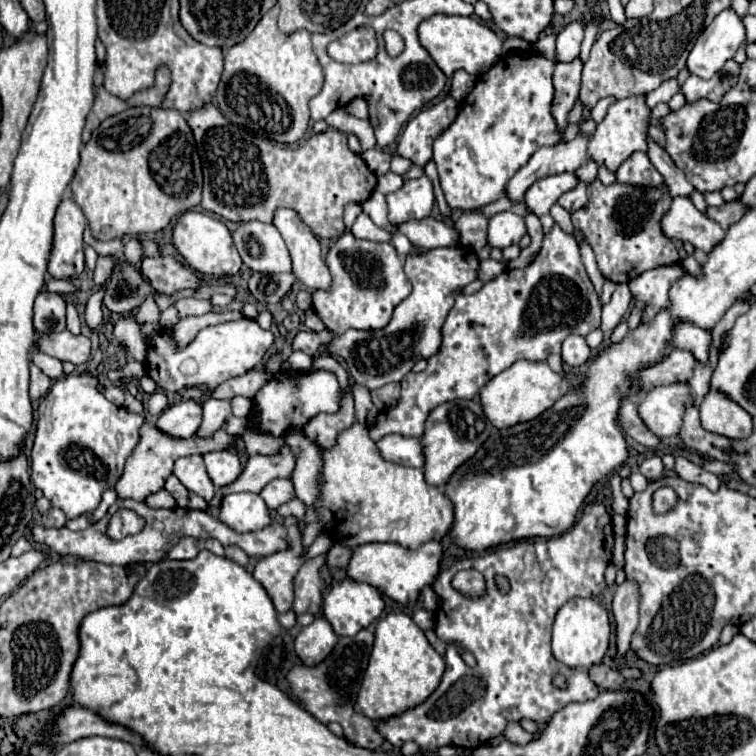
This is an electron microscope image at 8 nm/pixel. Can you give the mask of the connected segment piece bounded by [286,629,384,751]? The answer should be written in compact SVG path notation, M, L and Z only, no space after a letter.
M362 629L354 637L340 637L334 651L322 663L312 665L312 667L296 665L286 675L286 681L292 689L292 697L314 719L318 719L324 725L336 721L342 725L344 735L350 743L354 743L356 747L362 747L362 749L378 751L384 741L382 741L380 733L374 729L374 721L370 721L368 717L364 717L362 713L356 711L356 699L358 699L358 689L360 689L358 685L360 685L366 665L368 665L372 641L374 641L374 633L368 629Z

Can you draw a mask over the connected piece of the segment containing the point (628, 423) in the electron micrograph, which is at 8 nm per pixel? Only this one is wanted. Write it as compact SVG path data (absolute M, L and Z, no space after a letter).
M624 401L622 409L620 409L620 421L622 421L622 429L626 429L626 433L638 441L640 445L652 449L660 443L660 439L646 427L646 423L640 419L638 415L638 407L634 401Z

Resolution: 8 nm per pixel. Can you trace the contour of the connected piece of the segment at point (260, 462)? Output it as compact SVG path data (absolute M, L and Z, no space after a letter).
M286 445L282 447L282 453L278 457L248 457L240 477L234 483L216 489L210 505L220 507L222 499L236 491L260 493L272 479L290 479L290 469L294 469L294 453L290 453Z

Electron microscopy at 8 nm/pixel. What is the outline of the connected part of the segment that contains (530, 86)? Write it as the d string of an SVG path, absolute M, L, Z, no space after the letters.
M512 53L478 77L454 123L434 141L440 187L452 209L480 209L500 199L508 181L534 151L562 137L554 133L554 117L550 117L552 73L554 63L540 53Z

